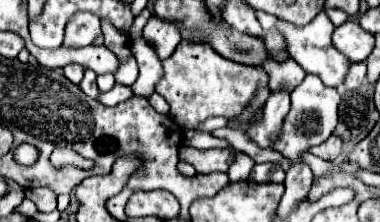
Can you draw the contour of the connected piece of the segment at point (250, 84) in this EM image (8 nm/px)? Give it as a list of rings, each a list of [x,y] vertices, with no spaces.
[[[183,38],[175,52],[163,60],[163,68],[165,76],[157,84],[157,94],[167,100],[171,106],[171,118],[175,118],[183,130],[197,128],[211,116],[237,116],[257,94],[257,86],[267,84],[267,72],[263,68],[231,62],[205,42],[195,42],[189,38]]]

